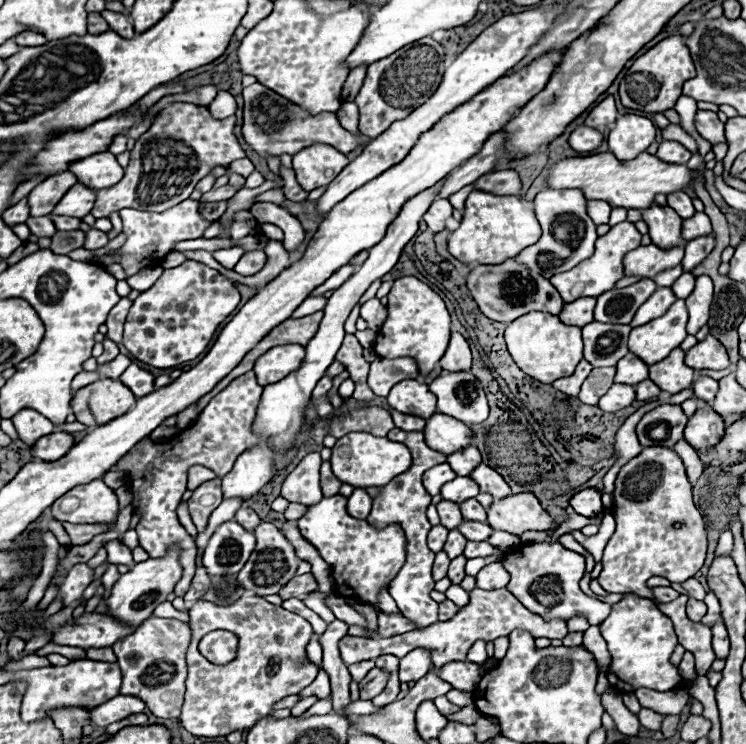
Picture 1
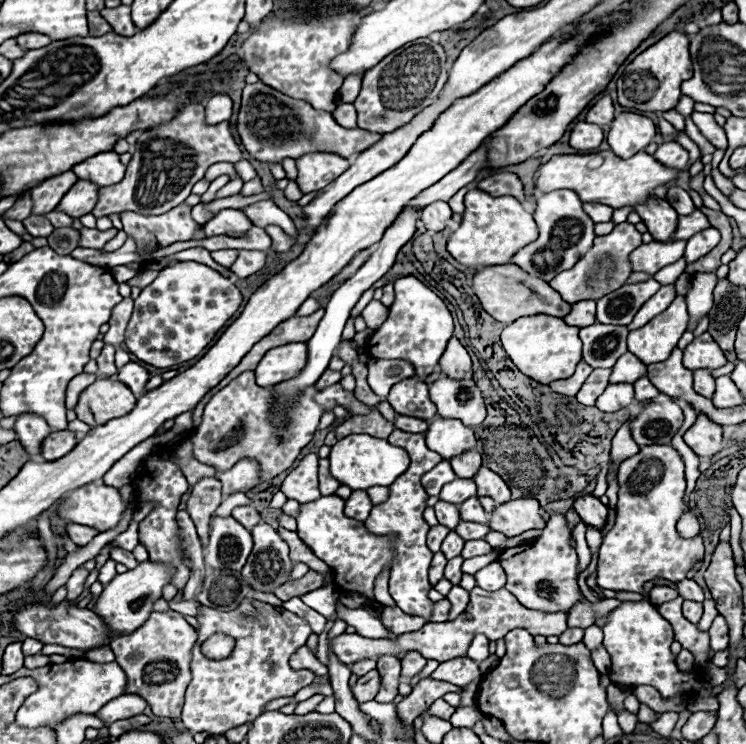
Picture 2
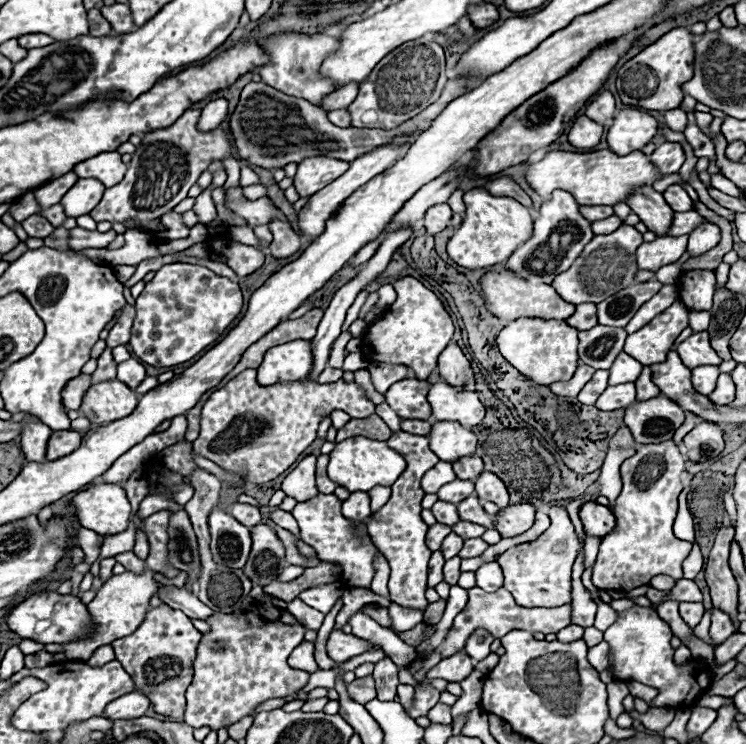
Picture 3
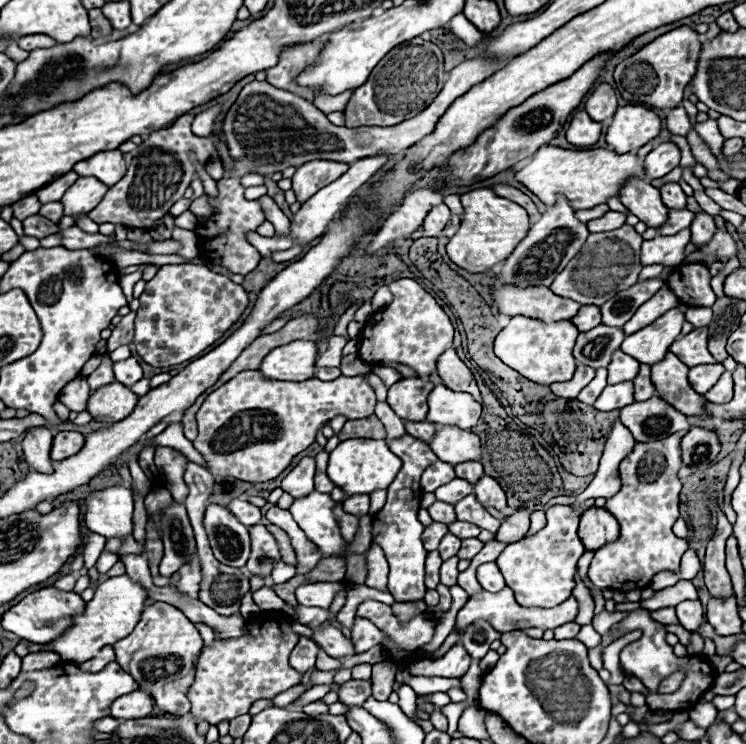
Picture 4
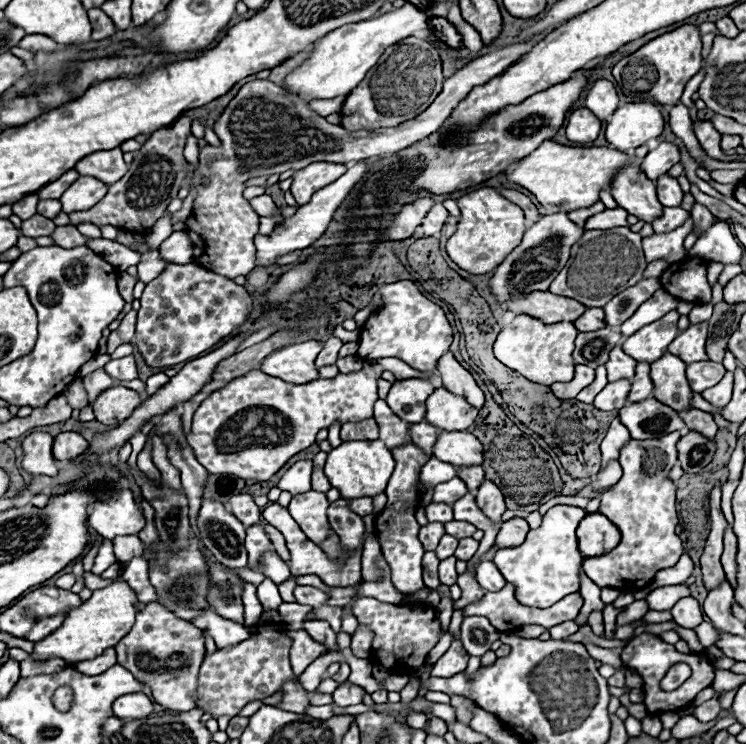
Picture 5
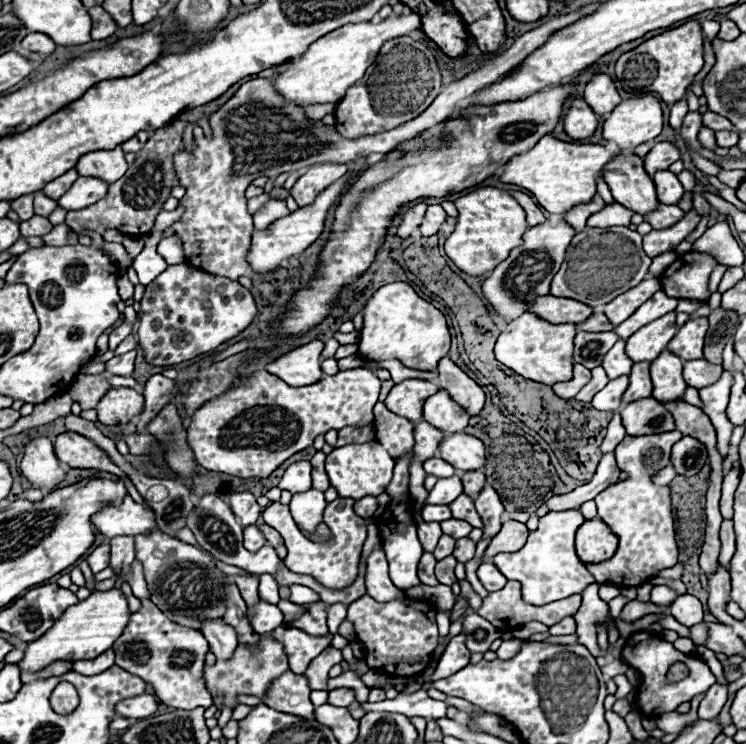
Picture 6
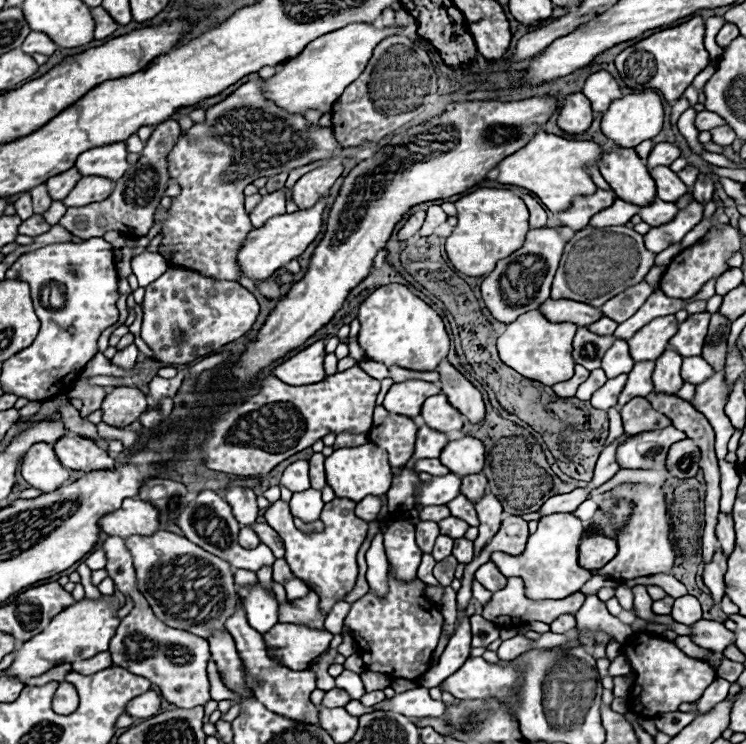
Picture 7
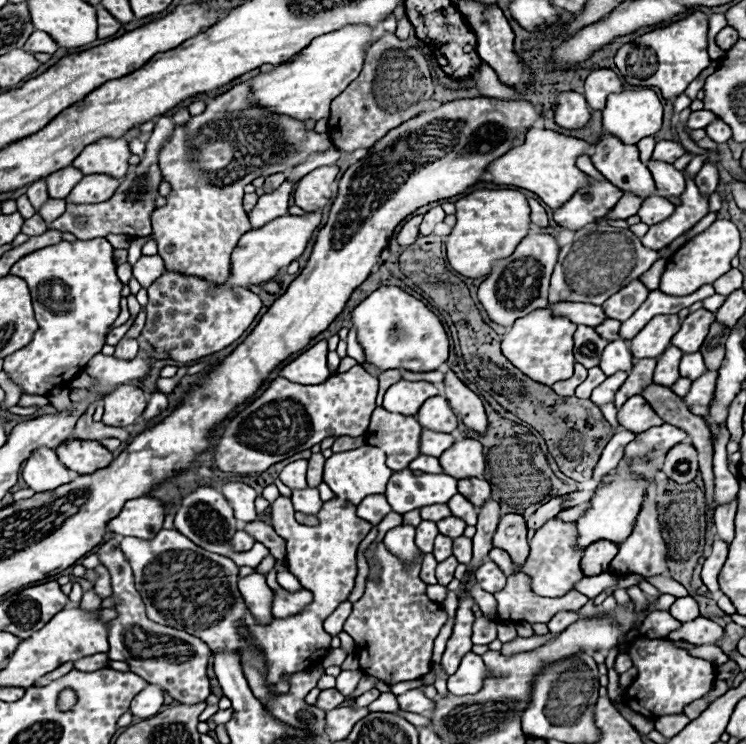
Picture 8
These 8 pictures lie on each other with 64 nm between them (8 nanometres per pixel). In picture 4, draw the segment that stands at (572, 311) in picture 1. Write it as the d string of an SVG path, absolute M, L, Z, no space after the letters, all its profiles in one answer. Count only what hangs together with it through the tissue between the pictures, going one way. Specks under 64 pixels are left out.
M580 306L578 314L574 318L570 318L570 322L580 330L580 332L588 332L590 328L598 326L602 320L600 320L600 312L598 312L598 306Z

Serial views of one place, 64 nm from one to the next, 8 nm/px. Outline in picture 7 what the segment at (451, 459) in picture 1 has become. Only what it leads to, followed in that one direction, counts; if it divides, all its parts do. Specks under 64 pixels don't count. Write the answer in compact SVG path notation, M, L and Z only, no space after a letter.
M468 474L468 476L462 476L460 492L468 500L478 500L478 496L482 496L482 492L486 492L486 484L488 484L488 480L484 474Z

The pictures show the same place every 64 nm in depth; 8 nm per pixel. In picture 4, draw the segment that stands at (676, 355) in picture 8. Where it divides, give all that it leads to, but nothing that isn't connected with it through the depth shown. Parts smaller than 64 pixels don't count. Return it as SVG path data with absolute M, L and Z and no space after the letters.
M668 352L662 362L652 364L652 382L658 390L658 396L678 408L682 414L712 416L704 408L706 398L694 392L688 382L688 366L682 364L672 352Z

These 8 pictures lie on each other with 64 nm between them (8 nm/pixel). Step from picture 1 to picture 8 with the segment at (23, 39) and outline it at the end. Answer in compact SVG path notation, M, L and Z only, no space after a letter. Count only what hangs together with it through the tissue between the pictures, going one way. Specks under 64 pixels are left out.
M34 30L30 34L30 38L26 40L26 44L22 46L26 52L44 52L44 54L54 54L58 44L46 34L46 32L40 32L40 30Z

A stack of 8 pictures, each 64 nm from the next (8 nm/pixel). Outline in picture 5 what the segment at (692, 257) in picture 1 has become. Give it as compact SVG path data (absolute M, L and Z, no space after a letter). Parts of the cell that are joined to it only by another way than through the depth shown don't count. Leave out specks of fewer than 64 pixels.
M694 204L690 214L692 214L692 220L694 220L694 232L698 232L698 236L706 234L706 230L712 226L714 216L702 204Z

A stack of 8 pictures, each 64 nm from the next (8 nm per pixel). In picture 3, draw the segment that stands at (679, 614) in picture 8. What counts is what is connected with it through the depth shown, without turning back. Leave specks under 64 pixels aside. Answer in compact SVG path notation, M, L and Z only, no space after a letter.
M680 602L680 616L688 626L696 626L704 614L702 602Z

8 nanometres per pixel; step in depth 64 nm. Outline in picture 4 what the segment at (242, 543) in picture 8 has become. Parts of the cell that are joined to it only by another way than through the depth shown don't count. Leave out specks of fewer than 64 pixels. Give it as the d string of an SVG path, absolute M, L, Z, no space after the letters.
M256 524L250 528L252 538L252 554L246 562L246 570L252 576L268 578L274 570L274 564L280 562L280 548L276 544L276 538L270 536L266 526Z

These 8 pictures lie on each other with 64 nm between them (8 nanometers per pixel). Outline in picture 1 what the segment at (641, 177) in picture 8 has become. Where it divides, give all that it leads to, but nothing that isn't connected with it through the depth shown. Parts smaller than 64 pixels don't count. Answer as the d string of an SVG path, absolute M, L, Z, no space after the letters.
M652 204L642 212L648 228L652 244L658 248L676 248L686 246L686 240L682 238L682 218L670 208L670 206L658 206Z

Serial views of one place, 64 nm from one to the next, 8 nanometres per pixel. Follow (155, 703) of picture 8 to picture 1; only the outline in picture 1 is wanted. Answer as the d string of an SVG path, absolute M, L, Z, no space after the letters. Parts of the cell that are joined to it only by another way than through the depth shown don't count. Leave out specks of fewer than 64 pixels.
M114 696L110 698L108 702L100 704L98 708L94 708L90 712L90 720L96 728L106 728L108 724L112 722L118 722L118 720L124 720L126 716L132 716L132 714L140 714L144 712L146 704L136 698L136 696Z

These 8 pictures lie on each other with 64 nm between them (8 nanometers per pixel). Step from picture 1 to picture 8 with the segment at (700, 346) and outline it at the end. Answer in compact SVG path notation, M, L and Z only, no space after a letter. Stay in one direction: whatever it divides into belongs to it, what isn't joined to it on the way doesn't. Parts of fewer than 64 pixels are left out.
M696 310L692 312L680 326L678 334L672 338L672 346L676 348L682 348L684 354L690 354L690 352L698 352L706 334L708 334L708 326L712 324L714 320L714 314L708 312L708 310Z

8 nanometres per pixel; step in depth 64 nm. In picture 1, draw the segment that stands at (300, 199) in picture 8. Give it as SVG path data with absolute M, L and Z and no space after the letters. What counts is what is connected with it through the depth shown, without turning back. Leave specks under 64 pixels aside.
M312 144L292 156L292 168L296 172L296 180L304 190L314 190L326 186L346 168L348 158L332 146Z

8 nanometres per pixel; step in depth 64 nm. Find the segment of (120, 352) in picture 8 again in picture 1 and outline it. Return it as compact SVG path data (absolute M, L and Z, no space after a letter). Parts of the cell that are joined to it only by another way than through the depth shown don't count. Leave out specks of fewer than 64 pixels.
M136 364L128 366L126 372L120 376L122 384L126 384L136 398L148 396L150 392L154 392L154 376L142 368L138 368Z

